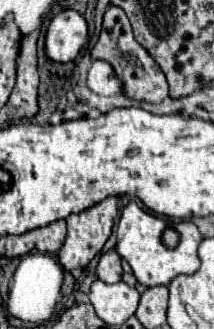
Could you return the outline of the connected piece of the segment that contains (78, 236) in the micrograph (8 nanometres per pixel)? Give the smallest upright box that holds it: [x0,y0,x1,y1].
[57,197,119,271]

